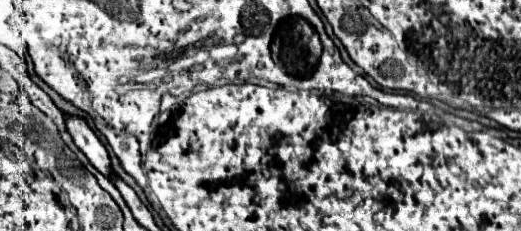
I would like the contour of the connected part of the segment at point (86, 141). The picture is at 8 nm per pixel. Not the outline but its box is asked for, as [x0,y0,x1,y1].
[66,116,116,182]

